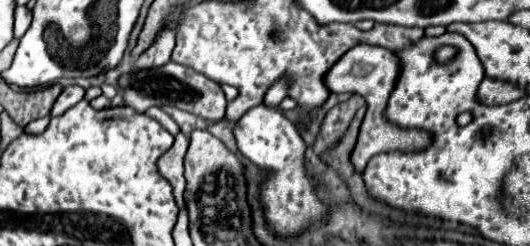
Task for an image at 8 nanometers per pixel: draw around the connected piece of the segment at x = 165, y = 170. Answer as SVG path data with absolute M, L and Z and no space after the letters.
M177 134L173 146L161 156L161 160L157 162L157 170L163 178L169 180L169 184L173 186L173 194L175 194L175 202L179 208L183 208L183 190L185 190L185 178L183 178L183 158L189 146L189 138L185 134Z

